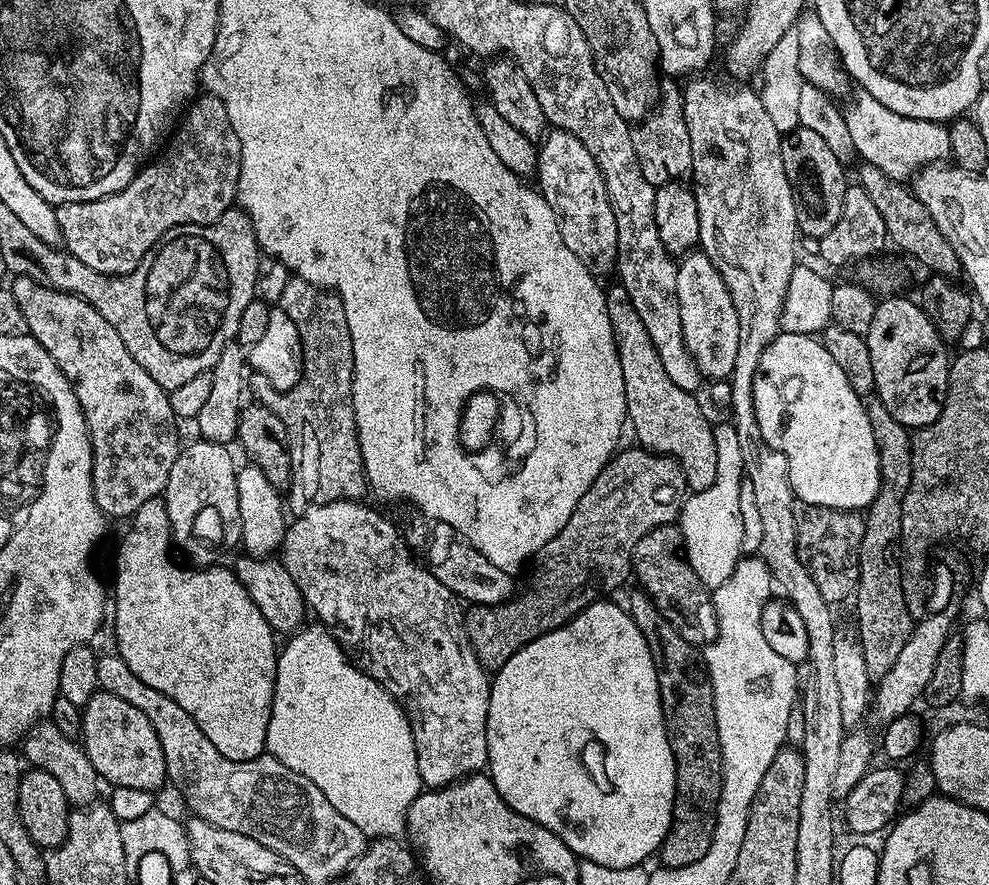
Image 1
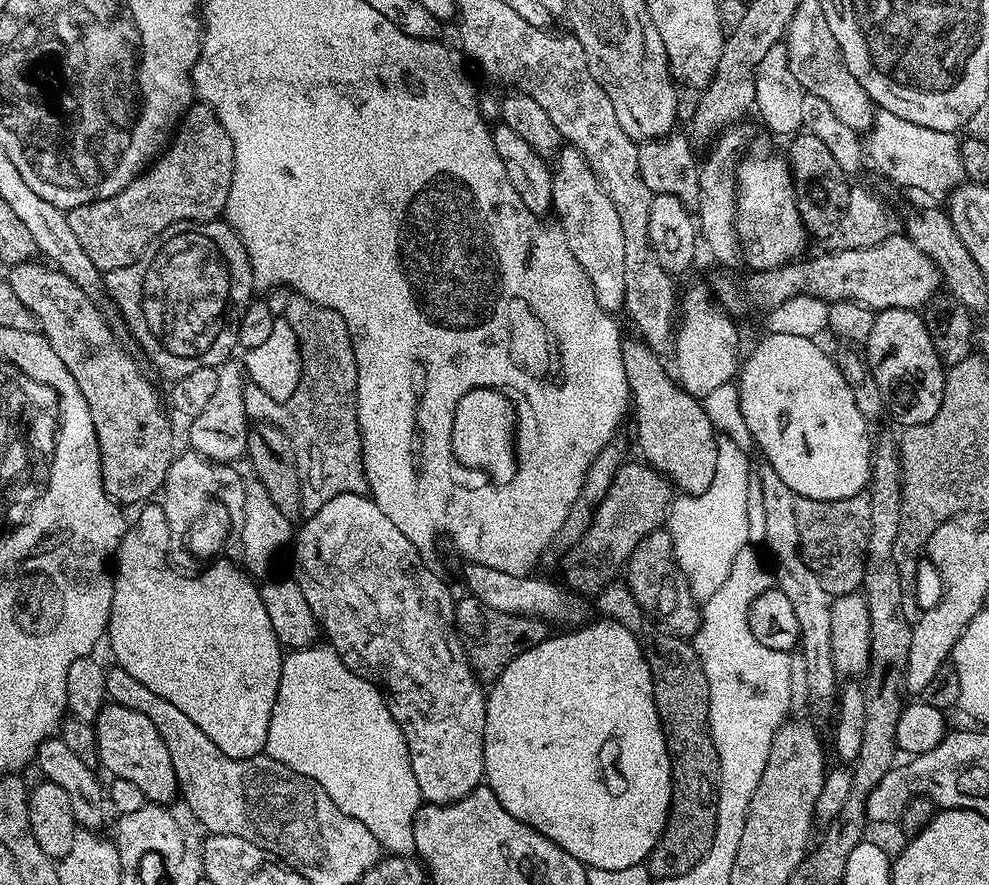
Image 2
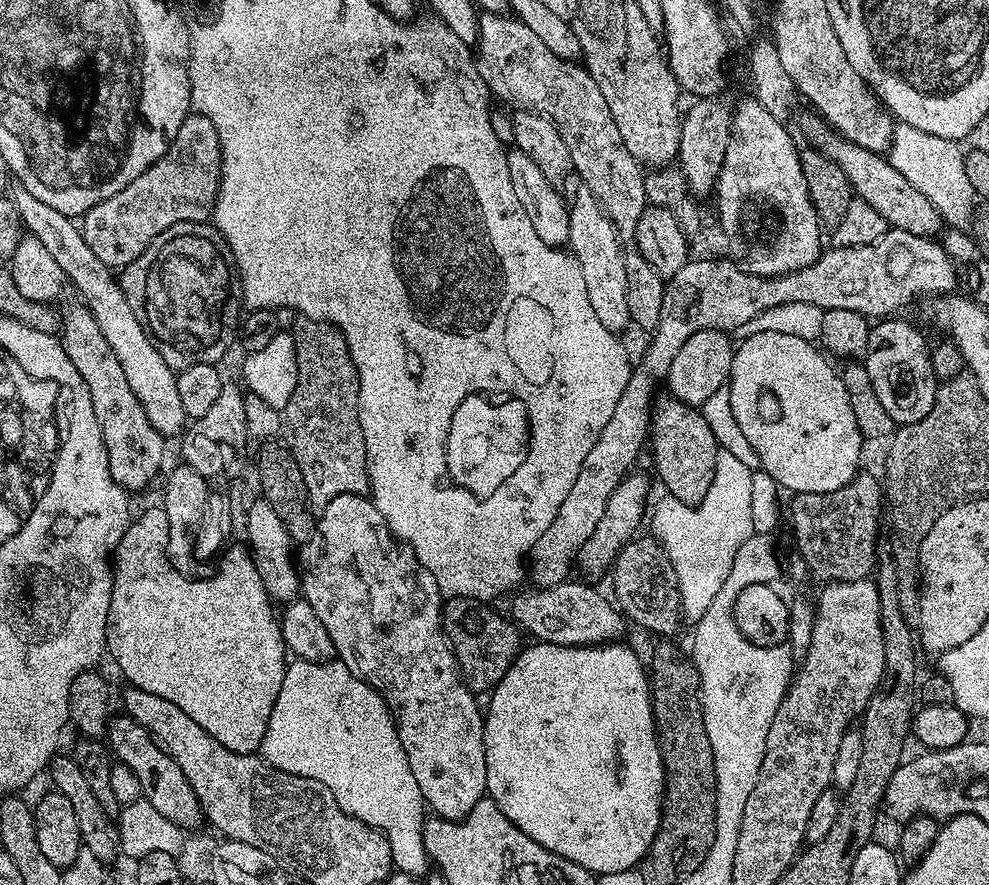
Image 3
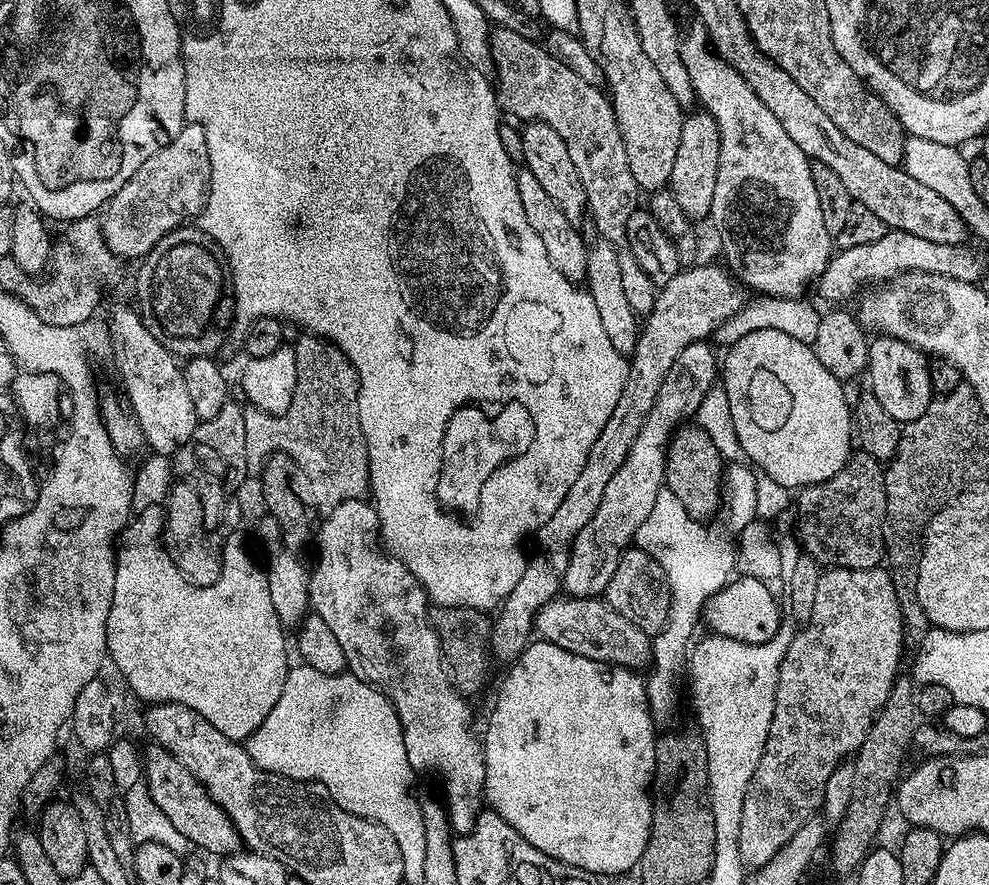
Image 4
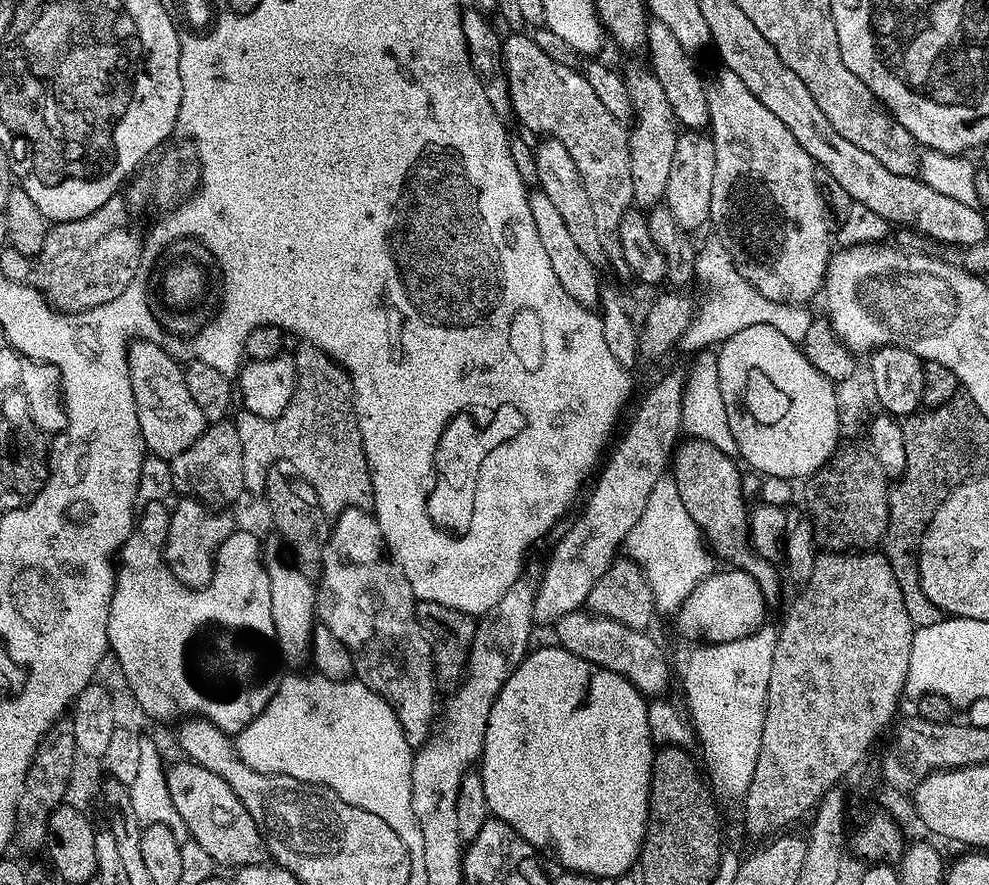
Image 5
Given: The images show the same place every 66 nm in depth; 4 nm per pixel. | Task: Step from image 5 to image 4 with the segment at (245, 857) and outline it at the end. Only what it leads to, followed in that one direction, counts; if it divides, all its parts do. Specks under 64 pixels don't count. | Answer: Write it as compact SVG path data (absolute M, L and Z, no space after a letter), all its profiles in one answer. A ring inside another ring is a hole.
M149 743L147 747L142 752L142 772L148 787L152 789L152 797L156 799L162 814L170 818L174 830L180 831L193 849L201 848L215 858L231 856L232 853L241 851L242 841L238 830L232 825L232 820L222 805L214 802L206 786L161 744Z

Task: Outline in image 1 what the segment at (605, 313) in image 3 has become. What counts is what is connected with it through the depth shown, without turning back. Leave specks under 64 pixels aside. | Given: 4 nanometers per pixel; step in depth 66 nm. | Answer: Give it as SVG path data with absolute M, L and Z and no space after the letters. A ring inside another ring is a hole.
M552 128L539 141L536 153L535 179L540 180L538 191L558 218L558 234L568 249L588 267L597 278L607 272L616 272L618 258L618 222L614 218L606 182L598 170L598 162L570 134L561 128Z

